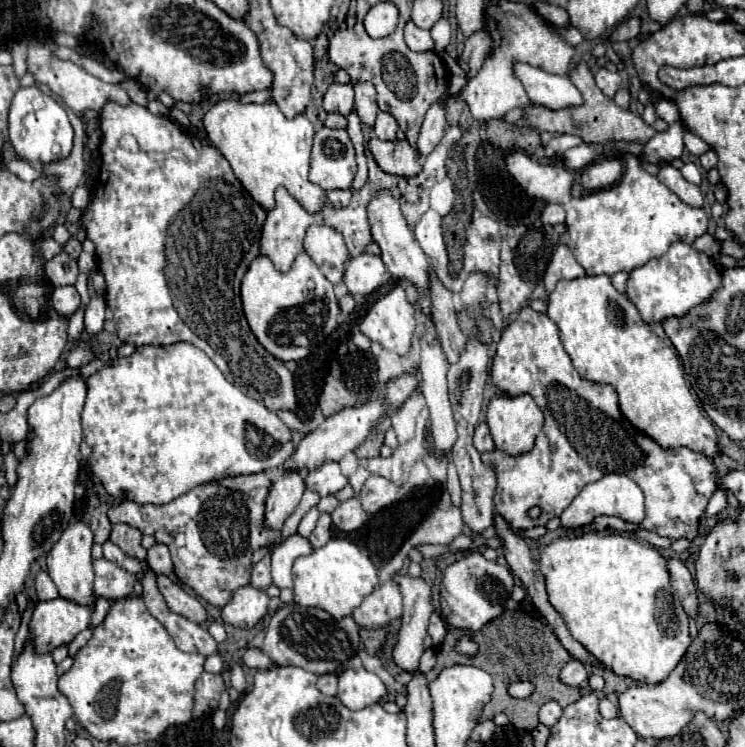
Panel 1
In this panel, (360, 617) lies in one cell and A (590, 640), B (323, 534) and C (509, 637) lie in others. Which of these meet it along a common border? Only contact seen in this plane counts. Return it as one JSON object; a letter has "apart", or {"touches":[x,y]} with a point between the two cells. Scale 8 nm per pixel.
{"A":"apart","B":"apart","C":"apart"}

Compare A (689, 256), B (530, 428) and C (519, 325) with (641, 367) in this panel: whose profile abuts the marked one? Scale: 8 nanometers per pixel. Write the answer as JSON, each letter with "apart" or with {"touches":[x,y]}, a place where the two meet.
{"A":{"touches":[637,310]},"B":"apart","C":{"touches":[617,398]}}

